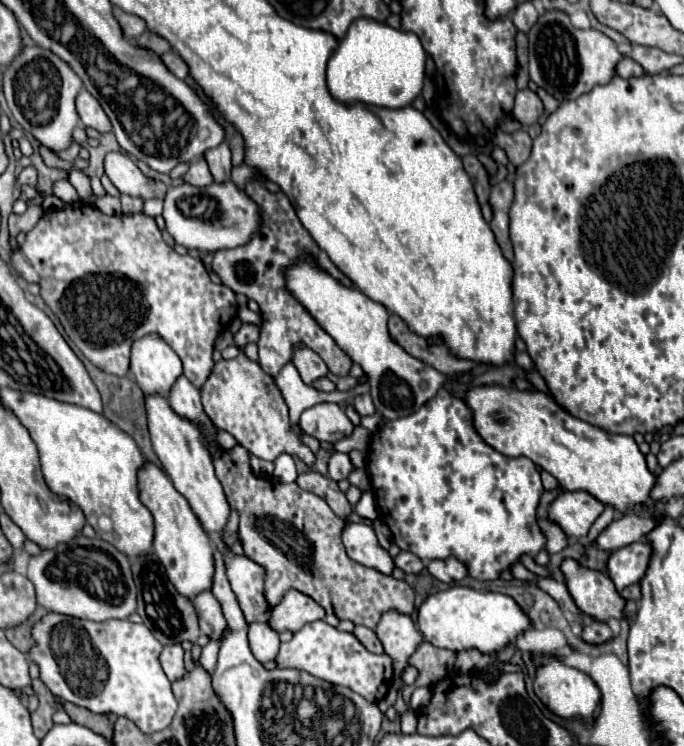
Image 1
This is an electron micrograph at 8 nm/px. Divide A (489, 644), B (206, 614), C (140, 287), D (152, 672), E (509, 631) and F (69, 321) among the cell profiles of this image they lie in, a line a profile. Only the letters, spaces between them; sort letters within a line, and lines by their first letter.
A E
B
C F
D

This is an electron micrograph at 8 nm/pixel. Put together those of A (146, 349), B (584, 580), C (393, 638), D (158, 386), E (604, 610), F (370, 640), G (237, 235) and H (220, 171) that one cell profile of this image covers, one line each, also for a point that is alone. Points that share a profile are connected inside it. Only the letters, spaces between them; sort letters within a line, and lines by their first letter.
A D
B E
C
F
G
H

